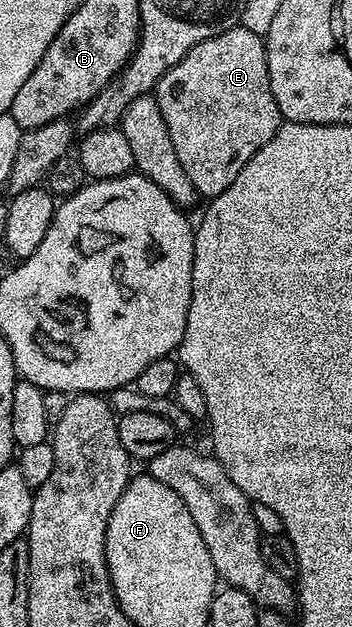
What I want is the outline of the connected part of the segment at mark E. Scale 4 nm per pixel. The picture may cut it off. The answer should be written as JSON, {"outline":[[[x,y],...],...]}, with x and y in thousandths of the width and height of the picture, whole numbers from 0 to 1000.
{"outline":[[[682,40],[645,46],[611,59],[588,59],[588,65],[565,65],[565,72],[554,72],[554,78],[543,78],[526,86],[520,97],[509,97],[509,104],[463,116],[440,150],[452,161],[452,180],[463,180],[463,193],[474,193],[474,212],[486,212],[486,231],[497,231],[497,244],[509,249],[520,271],[531,274],[531,282],[543,282],[543,295],[554,295],[563,313],[571,314],[602,314],[645,303],[668,289],[668,282],[679,282],[679,270],[690,270],[690,263],[702,263],[702,257],[713,257],[713,250],[724,250],[724,244],[736,244],[736,238],[747,238],[747,231],[759,231],[770,219],[781,219],[787,204],[804,195],[793,167],[781,167],[781,155],[770,155],[770,129],[759,116],[750,61]]]}

